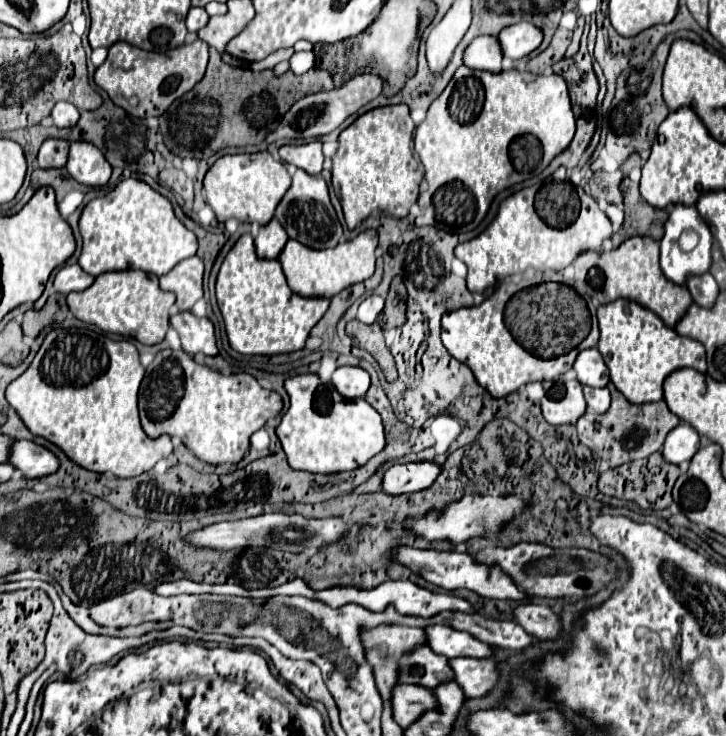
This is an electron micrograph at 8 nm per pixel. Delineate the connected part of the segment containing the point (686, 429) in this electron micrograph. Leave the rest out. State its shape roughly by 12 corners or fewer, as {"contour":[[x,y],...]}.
{"contour":[[679,423],[665,439],[665,461],[691,461],[699,433]]}

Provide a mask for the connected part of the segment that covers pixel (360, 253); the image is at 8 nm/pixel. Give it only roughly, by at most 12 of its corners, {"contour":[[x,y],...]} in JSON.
{"contour":[[377,231],[333,249],[287,241],[279,263],[293,293],[325,297],[375,271]]}

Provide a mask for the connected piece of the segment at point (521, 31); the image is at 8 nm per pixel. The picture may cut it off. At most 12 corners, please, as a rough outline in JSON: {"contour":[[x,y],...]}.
{"contour":[[509,25],[499,33],[503,55],[521,59],[533,53],[543,31],[535,25]]}

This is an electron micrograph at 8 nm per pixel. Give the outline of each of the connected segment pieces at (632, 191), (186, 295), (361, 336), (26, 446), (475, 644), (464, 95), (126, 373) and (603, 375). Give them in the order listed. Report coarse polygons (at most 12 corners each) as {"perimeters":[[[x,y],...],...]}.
{"perimeters":[[[637,181],[621,183],[625,223],[615,247],[633,235],[663,237],[667,213],[639,197]],[[193,255],[159,277],[179,311],[203,297],[203,261]],[[357,319],[345,327],[353,343],[369,351],[387,381],[397,379],[395,361],[379,323]],[[13,441],[7,463],[25,479],[51,475],[59,461],[33,441]],[[431,625],[427,645],[445,657],[491,657],[487,643]],[[461,65],[413,137],[417,225],[473,231],[575,135],[559,75]],[[53,329],[5,397],[73,463],[125,479],[141,429],[133,343]],[[595,347],[583,349],[573,363],[577,379],[589,387],[609,383],[607,367]]]}

